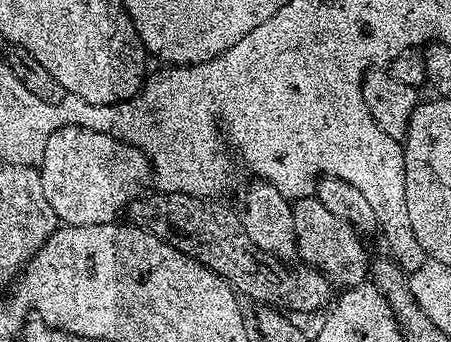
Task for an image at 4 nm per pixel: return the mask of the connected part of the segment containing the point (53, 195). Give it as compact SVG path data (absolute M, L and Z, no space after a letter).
M82 127L55 129L55 133L47 137L39 170L43 181L43 194L47 196L51 209L55 209L62 224L71 227L118 222L131 200L146 190L145 182L148 184L151 179L151 164L138 147L132 147L130 143L124 143L113 135L95 133Z

